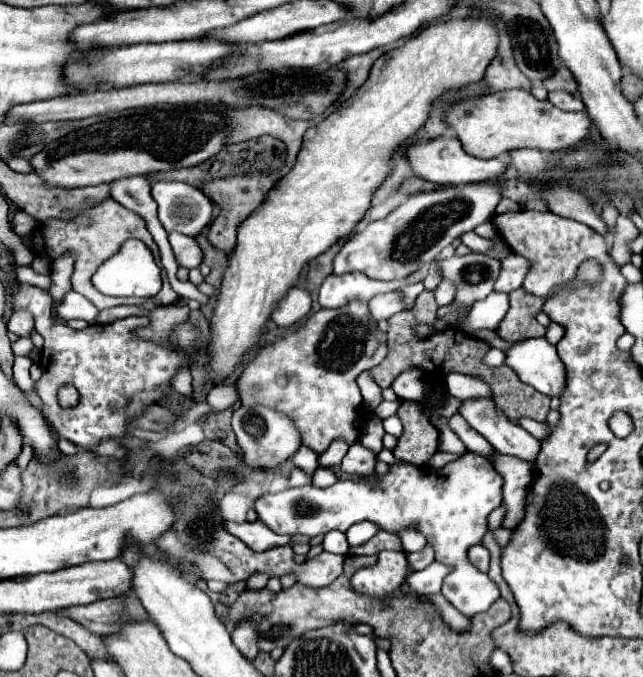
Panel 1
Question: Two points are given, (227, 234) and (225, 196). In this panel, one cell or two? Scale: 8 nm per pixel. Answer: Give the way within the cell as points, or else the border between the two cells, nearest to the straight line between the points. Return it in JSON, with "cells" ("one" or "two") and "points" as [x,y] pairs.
{"cells":"one","points":[[229,229]]}

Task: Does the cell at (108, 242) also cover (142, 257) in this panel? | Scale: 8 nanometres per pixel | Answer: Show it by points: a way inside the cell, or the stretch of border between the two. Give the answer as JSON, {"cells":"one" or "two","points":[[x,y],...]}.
{"cells":"two","points":[[92,278],[96,270],[109,257],[117,253],[127,239],[143,240],[151,248],[158,266],[161,267]]}

